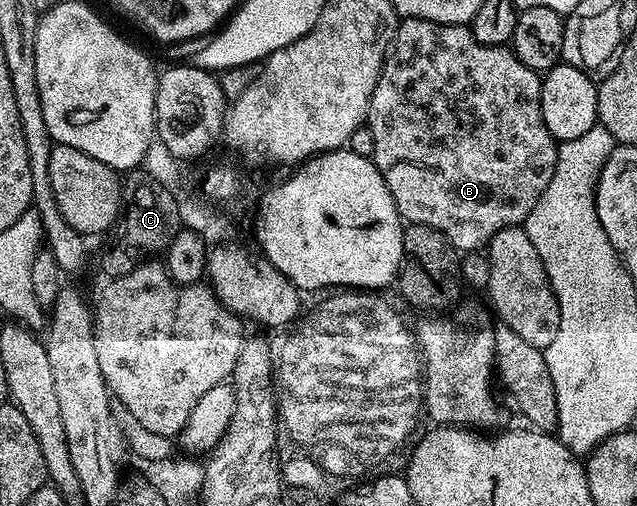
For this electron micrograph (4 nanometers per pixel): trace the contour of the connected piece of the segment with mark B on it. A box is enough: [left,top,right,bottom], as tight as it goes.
[366,18,558,250]

